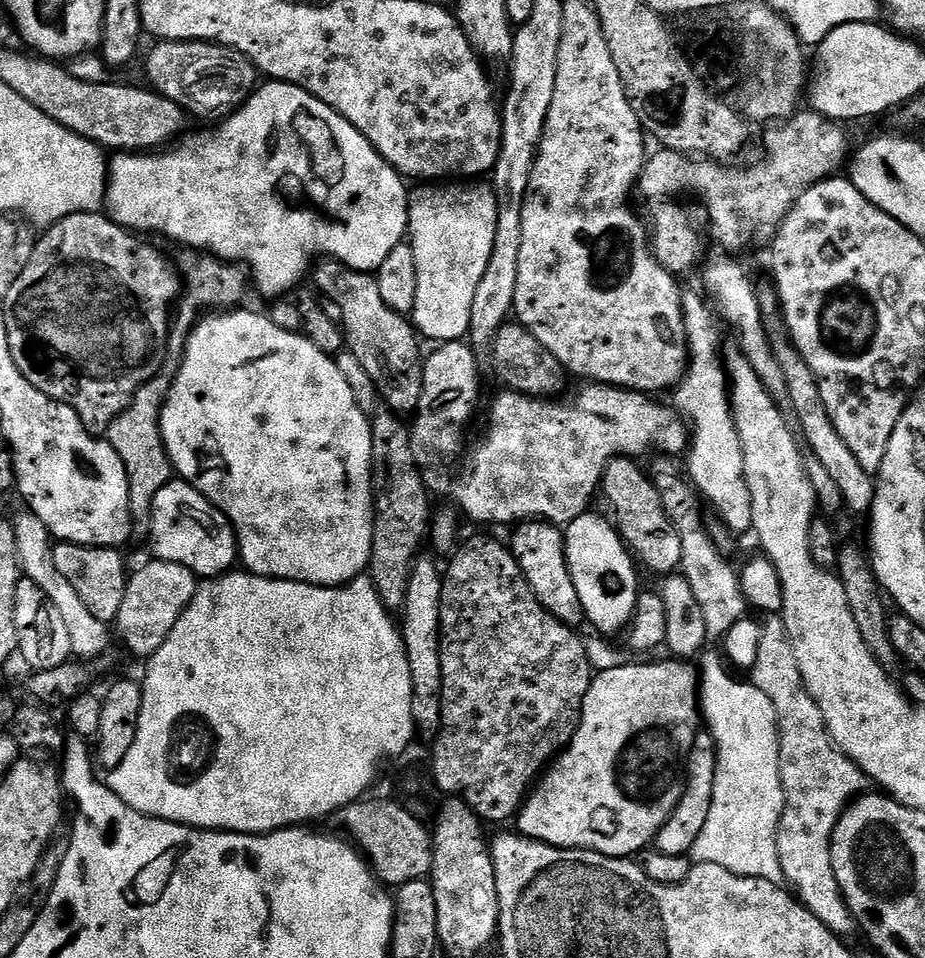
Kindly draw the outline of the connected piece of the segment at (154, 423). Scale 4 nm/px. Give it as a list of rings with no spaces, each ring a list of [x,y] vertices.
[[[168,378],[146,382],[134,394],[130,407],[122,414],[118,414],[118,418],[114,418],[114,422],[108,425],[106,433],[108,444],[114,446],[118,458],[122,458],[122,466],[126,466],[130,486],[132,530],[137,537],[149,535],[154,498],[158,490],[162,490],[162,486],[166,486],[174,476],[174,469],[168,451],[164,448],[160,429],[160,407],[164,404],[171,385],[171,379]]]

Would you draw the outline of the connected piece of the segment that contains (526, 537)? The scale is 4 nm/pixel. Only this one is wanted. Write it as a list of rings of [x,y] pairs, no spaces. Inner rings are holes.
[[[524,522],[519,525],[510,539],[513,556],[520,563],[522,574],[538,602],[554,618],[558,618],[569,628],[579,629],[585,623],[584,607],[578,598],[574,578],[568,569],[566,536],[551,522]]]

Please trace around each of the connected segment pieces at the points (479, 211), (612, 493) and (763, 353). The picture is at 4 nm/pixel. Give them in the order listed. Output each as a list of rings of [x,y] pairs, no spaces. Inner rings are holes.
[[[428,182],[417,188],[420,189],[411,193],[408,202],[408,236],[414,250],[414,266],[418,266],[418,298],[414,298],[410,319],[413,325],[428,328],[429,338],[436,340],[432,342],[460,342],[468,336],[474,294],[494,250],[494,230],[498,226],[496,194],[488,182]]]
[[[632,458],[609,460],[608,465],[604,467],[602,496],[604,492],[613,514],[616,515],[614,527],[633,557],[641,565],[644,563],[652,572],[675,573],[682,562],[680,532],[670,522],[670,518],[662,506],[660,492],[652,484],[651,475],[645,469],[643,472],[636,464],[639,463]]]
[[[720,254],[717,260],[710,261],[708,265],[705,263],[703,265],[703,268],[705,267],[705,290],[703,289],[703,291],[709,297],[712,295],[716,299],[717,305],[715,304],[715,307],[718,312],[718,307],[720,307],[725,322],[736,331],[737,341],[735,340],[735,343],[738,345],[741,354],[746,358],[746,362],[750,362],[750,366],[754,366],[754,374],[758,374],[762,386],[766,386],[766,390],[772,395],[780,411],[785,414],[791,413],[790,389],[786,387],[786,377],[782,375],[782,366],[778,366],[778,358],[774,358],[773,339],[768,334],[768,328],[764,325],[764,316],[758,306],[757,285],[752,284],[747,270],[736,260],[739,259],[728,254]]]

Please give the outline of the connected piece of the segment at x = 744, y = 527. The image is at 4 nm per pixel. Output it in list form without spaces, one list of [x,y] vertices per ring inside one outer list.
[[[688,294],[684,297],[684,321],[688,331],[690,359],[683,380],[674,389],[674,407],[690,425],[692,435],[686,453],[686,472],[697,493],[707,503],[709,500],[713,510],[720,515],[717,516],[719,523],[725,525],[729,533],[747,533],[752,527],[752,503],[748,483],[744,477],[744,455],[740,435],[732,417],[728,374],[721,357],[720,360],[716,357],[720,352],[720,336],[716,333],[715,322],[712,321],[713,309],[708,309],[704,305],[705,297],[700,296]]]

